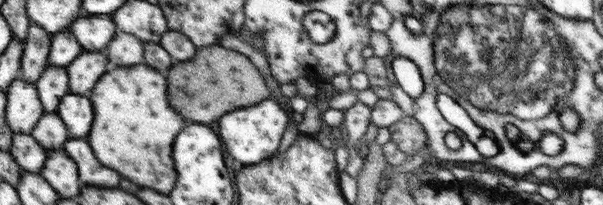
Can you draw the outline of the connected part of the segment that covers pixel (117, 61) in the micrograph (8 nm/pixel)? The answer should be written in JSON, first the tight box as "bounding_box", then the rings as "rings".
{"bounding_box":[106,31,146,67],"rings":[[[118,31],[114,40],[106,48],[111,67],[134,66],[146,60],[145,41],[134,34]]]}

